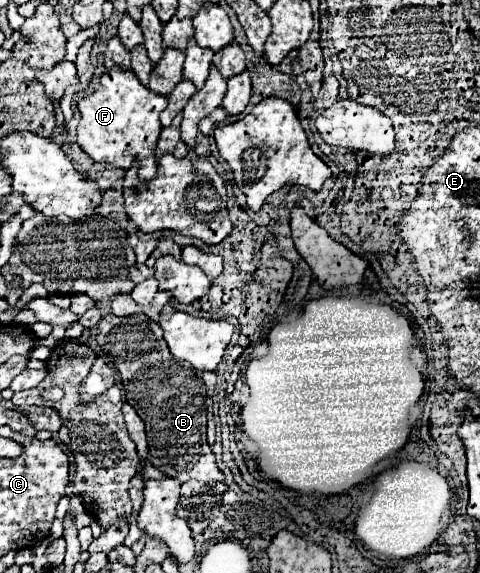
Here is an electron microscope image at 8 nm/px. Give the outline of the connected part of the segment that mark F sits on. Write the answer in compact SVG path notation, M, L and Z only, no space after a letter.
M112 66L100 76L100 86L90 96L78 102L80 124L78 124L78 144L96 162L108 162L116 168L130 168L134 156L140 162L144 176L150 180L156 176L156 142L162 130L160 112L166 108L168 100L156 96L150 88L140 84L132 70L122 70Z

